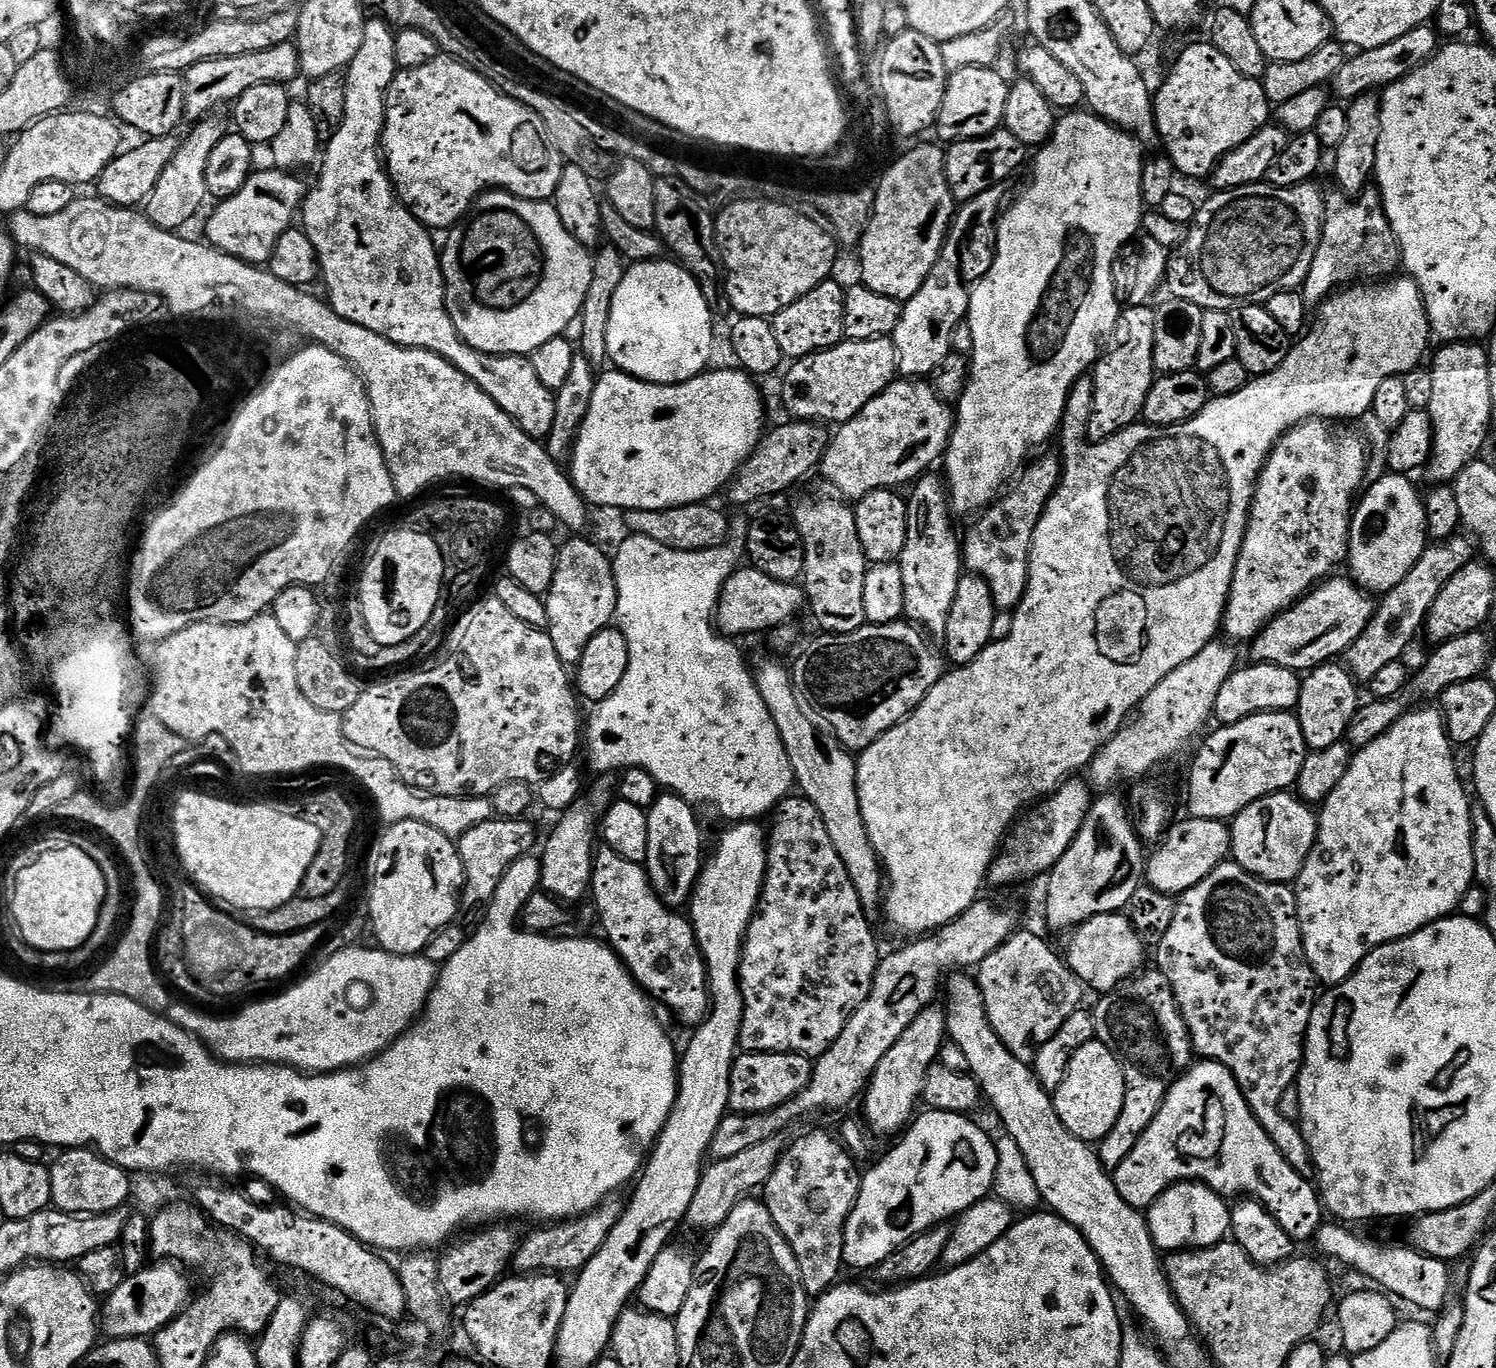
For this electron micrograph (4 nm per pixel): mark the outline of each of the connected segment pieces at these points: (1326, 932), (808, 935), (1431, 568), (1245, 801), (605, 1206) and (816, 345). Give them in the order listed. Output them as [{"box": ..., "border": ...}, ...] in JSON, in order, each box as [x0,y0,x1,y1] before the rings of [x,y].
[{"box":[1294,706,1474,986],"border":[[[1432,706],[1432,708],[1416,708],[1405,711],[1404,717],[1398,722],[1394,722],[1394,726],[1390,726],[1390,730],[1386,730],[1386,734],[1382,734],[1378,738],[1374,738],[1374,742],[1370,742],[1365,748],[1359,749],[1353,755],[1350,766],[1346,770],[1346,778],[1342,778],[1342,782],[1338,782],[1338,786],[1334,786],[1334,790],[1328,797],[1325,798],[1322,807],[1318,812],[1318,834],[1314,846],[1310,850],[1310,854],[1306,858],[1306,862],[1300,871],[1300,877],[1294,881],[1294,891],[1296,893],[1296,916],[1300,919],[1300,933],[1302,934],[1302,942],[1304,943],[1304,953],[1308,959],[1308,964],[1312,967],[1312,972],[1316,976],[1317,981],[1324,986],[1335,986],[1344,981],[1345,978],[1351,974],[1356,967],[1364,959],[1370,955],[1375,948],[1383,944],[1390,943],[1391,940],[1401,940],[1410,934],[1414,934],[1418,930],[1422,930],[1426,925],[1432,924],[1436,920],[1442,920],[1445,916],[1453,915],[1463,905],[1464,896],[1469,888],[1474,884],[1474,846],[1472,845],[1472,806],[1473,801],[1468,800],[1468,792],[1464,789],[1464,784],[1460,781],[1460,772],[1456,769],[1456,760],[1452,757],[1454,745],[1448,738],[1448,730],[1444,726],[1444,718],[1439,707]]]},{"box":[739,794,882,1058],"border":[[[789,794],[776,805],[771,820],[772,828],[770,824],[766,832],[768,869],[764,875],[760,905],[757,906],[748,933],[744,936],[744,953],[740,959],[740,993],[744,999],[744,1021],[740,1027],[739,1047],[744,1052],[803,1052],[805,1056],[815,1058],[835,1042],[842,1030],[846,1030],[846,1022],[859,1010],[862,1002],[866,1002],[876,980],[882,951],[876,945],[876,936],[868,925],[869,913],[862,906],[858,890],[854,890],[854,882],[850,882],[850,874],[846,866],[842,866],[842,858],[838,858],[838,850],[834,850],[834,842],[830,842],[830,834],[826,834],[826,826],[815,806],[805,800],[803,795]]]},{"box":[1346,534,1477,682],"border":[[[1457,534],[1450,540],[1429,543],[1422,558],[1414,562],[1410,574],[1406,574],[1406,578],[1402,578],[1394,590],[1383,593],[1366,630],[1358,634],[1358,642],[1349,646],[1346,653],[1346,667],[1357,681],[1370,682],[1388,663],[1405,659],[1404,651],[1411,646],[1416,631],[1419,633],[1423,629],[1430,606],[1434,606],[1434,598],[1442,594],[1446,582],[1450,582],[1450,578],[1454,578],[1462,566],[1473,563],[1475,556],[1472,555],[1475,552],[1477,555],[1477,545],[1464,534]]]},{"box":[1188,711,1310,822],"border":[[[1291,711],[1259,712],[1250,718],[1242,718],[1242,722],[1225,724],[1217,729],[1213,736],[1203,737],[1204,745],[1197,750],[1196,757],[1192,760],[1192,773],[1188,776],[1189,817],[1197,816],[1228,822],[1255,800],[1261,800],[1262,797],[1275,792],[1283,792],[1295,785],[1302,770],[1302,762],[1310,751],[1302,734],[1299,716]]]},{"box":[511,1198,622,1274],"border":[[[616,1198],[609,1199],[600,1204],[593,1212],[585,1216],[573,1216],[570,1220],[549,1223],[540,1226],[537,1232],[532,1232],[528,1237],[523,1237],[522,1243],[516,1249],[512,1258],[511,1267],[520,1274],[565,1274],[564,1272],[579,1273],[580,1269],[602,1250],[602,1242],[610,1238],[610,1230],[618,1222],[622,1211],[621,1201]]]},{"box":[771,278,845,361],"border":[[[836,278],[823,280],[821,284],[814,286],[814,290],[810,290],[810,294],[798,298],[798,302],[790,302],[790,306],[786,306],[778,315],[771,317],[778,346],[782,346],[782,354],[789,361],[803,360],[815,352],[833,348],[835,344],[845,339],[845,291],[845,285],[840,285]]]}]

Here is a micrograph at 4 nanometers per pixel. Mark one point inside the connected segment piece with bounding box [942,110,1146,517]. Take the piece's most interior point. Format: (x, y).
(1038, 319)

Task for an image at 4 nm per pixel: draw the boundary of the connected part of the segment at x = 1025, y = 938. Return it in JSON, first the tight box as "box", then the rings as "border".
{"box":[978,931,1085,1065],"border":[[[1017,931],[990,958],[978,966],[978,983],[990,1018],[990,1026],[1002,1038],[1006,1050],[1022,1062],[1031,1065],[1038,1050],[1054,1034],[1070,1014],[1081,1007],[1085,985],[1073,974],[1067,963],[1043,940],[1032,932]]]}

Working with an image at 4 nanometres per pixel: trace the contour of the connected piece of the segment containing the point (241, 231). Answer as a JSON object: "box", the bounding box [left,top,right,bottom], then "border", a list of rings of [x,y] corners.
{"box":[207,166,306,266],"border":[[[268,166],[265,172],[253,171],[252,177],[228,200],[219,201],[208,220],[207,243],[228,256],[248,264],[264,266],[271,261],[272,251],[282,234],[293,227],[295,218],[304,207],[306,187],[299,175],[281,172]]]}

